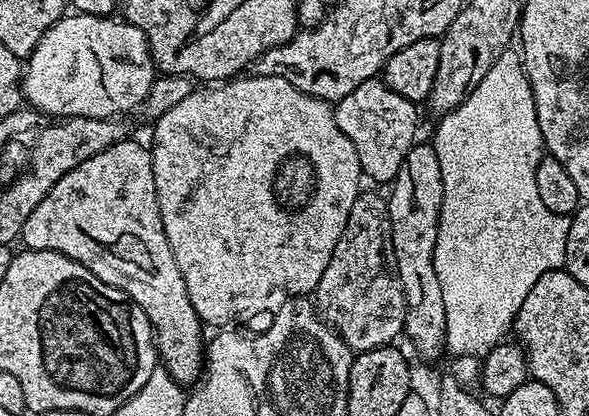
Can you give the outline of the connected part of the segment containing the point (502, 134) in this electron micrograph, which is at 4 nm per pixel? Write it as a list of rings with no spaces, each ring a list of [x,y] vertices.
[[[507,49],[484,73],[480,85],[456,109],[437,120],[432,146],[440,161],[444,201],[436,233],[434,268],[444,293],[447,352],[485,357],[511,334],[524,297],[544,273],[559,270],[566,262],[569,218],[552,213],[536,190],[536,169],[544,158],[544,144],[536,117],[536,101],[517,50]]]

